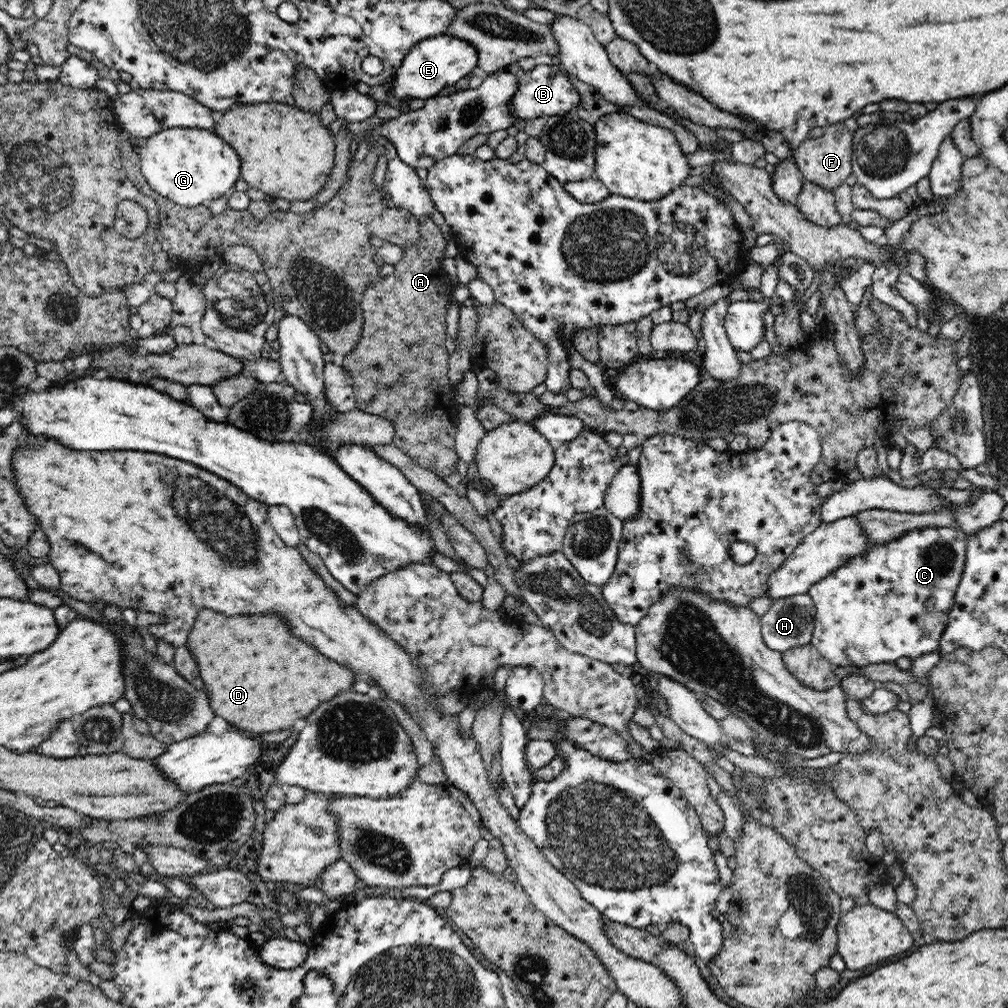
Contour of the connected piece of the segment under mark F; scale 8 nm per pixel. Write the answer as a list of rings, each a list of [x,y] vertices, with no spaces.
[[[842,122],[823,128],[823,133],[819,137],[804,140],[792,155],[805,181],[816,183],[832,192],[845,184],[846,179],[853,174],[852,139],[852,131]]]

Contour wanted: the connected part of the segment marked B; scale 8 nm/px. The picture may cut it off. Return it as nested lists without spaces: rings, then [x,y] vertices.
[[[540,60],[530,70],[519,72],[518,88],[510,101],[511,112],[518,119],[528,120],[541,116],[549,117],[576,110],[582,100],[580,93],[559,68],[560,64],[557,62]]]

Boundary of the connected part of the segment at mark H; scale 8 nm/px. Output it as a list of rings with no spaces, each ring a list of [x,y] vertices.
[[[808,593],[774,600],[769,610],[761,616],[764,645],[772,648],[772,651],[784,653],[791,648],[811,644],[816,624],[816,613],[815,604]]]

